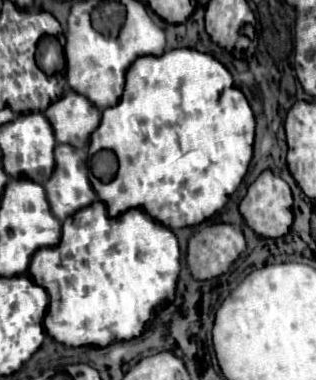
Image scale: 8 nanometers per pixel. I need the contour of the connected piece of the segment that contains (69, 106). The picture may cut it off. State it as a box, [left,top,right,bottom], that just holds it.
[44,91,100,147]

